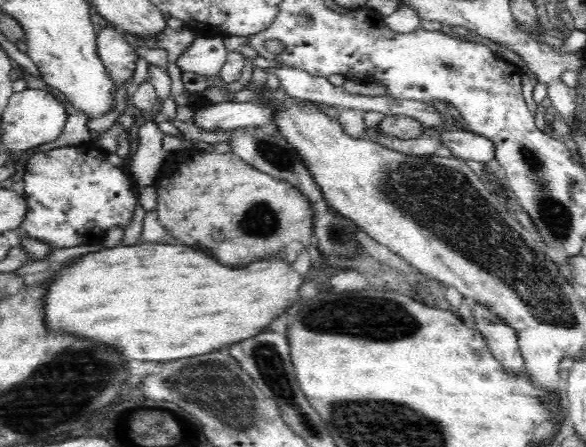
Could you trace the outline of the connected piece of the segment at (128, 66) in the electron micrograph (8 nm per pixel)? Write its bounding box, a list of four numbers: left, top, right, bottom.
[96,25,138,89]

